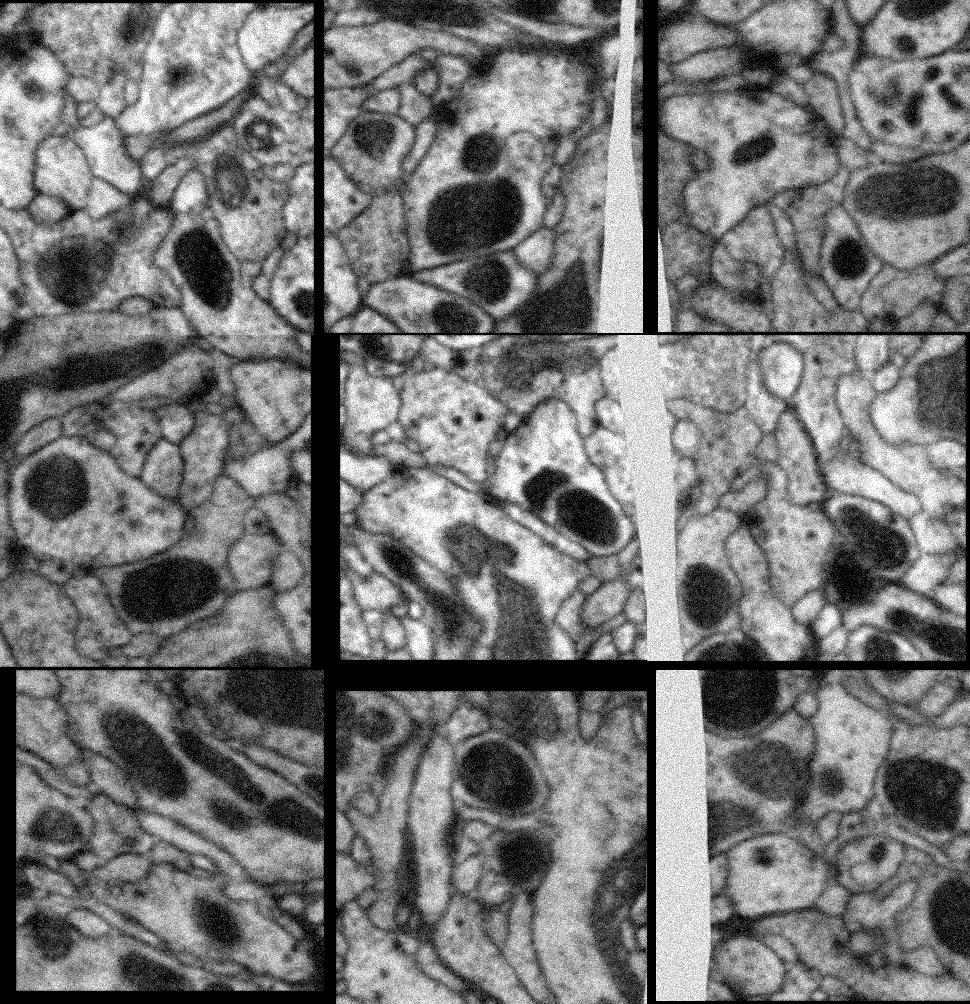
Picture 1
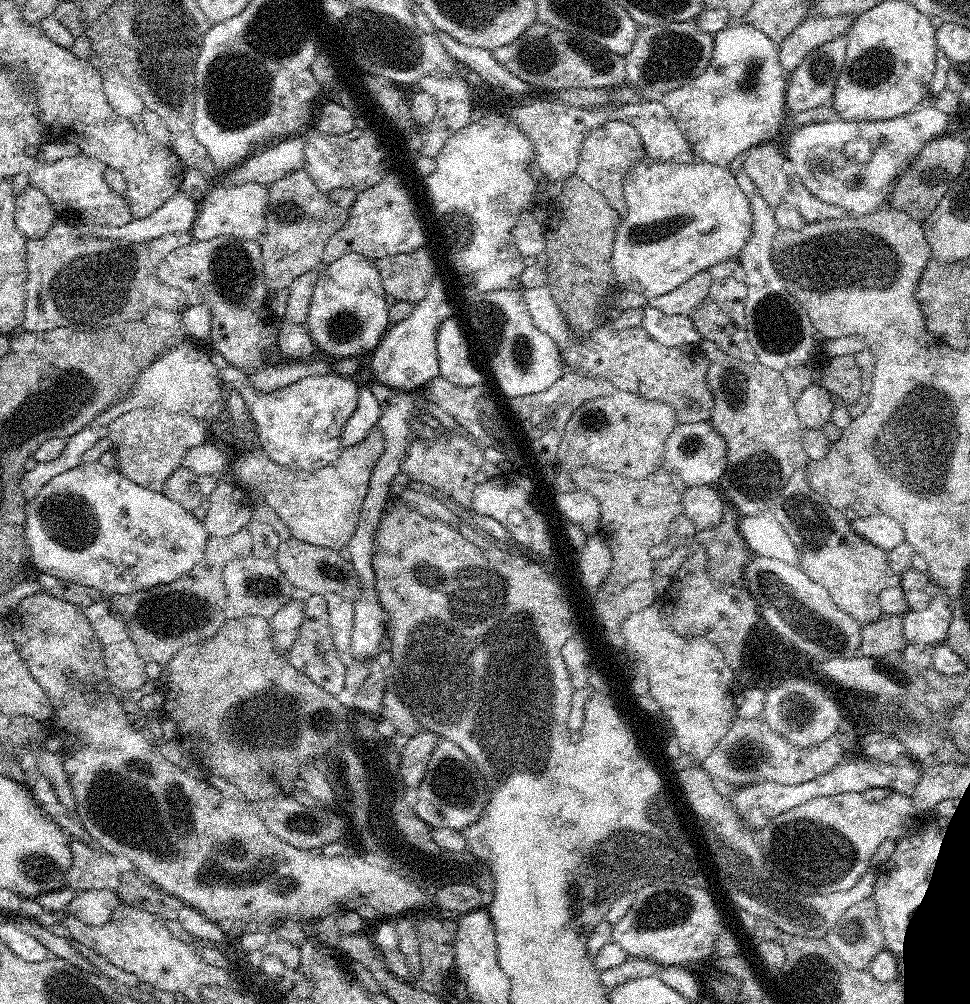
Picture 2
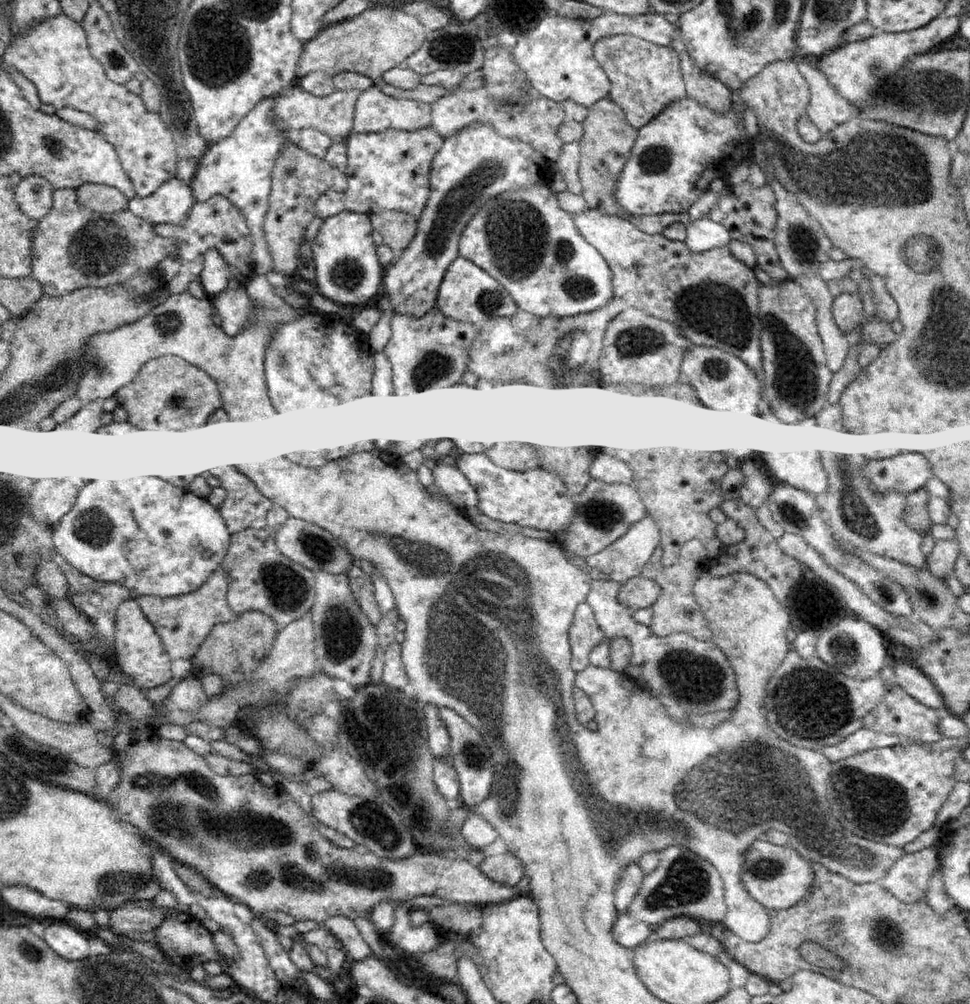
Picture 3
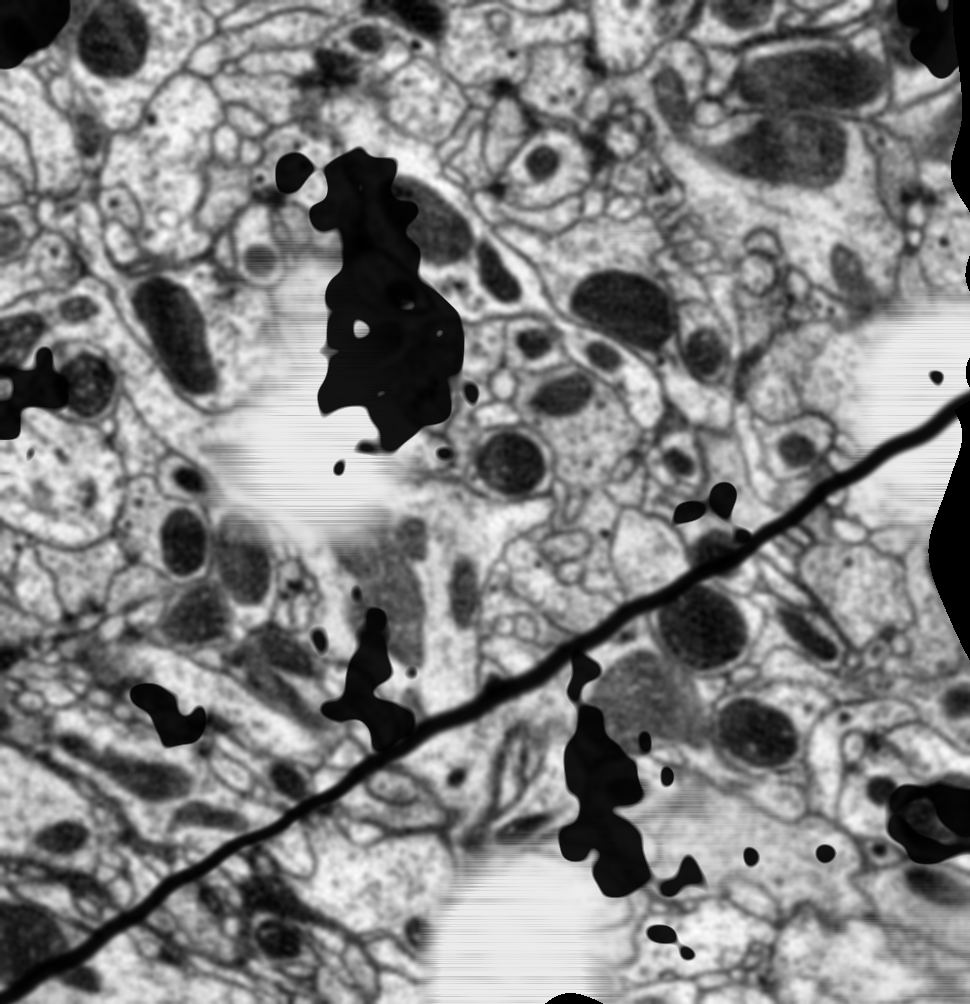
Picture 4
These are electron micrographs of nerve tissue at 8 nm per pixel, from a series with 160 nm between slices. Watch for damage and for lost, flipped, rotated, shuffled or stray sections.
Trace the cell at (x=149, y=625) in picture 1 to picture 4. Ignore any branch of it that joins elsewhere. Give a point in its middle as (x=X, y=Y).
(x=84, y=578)

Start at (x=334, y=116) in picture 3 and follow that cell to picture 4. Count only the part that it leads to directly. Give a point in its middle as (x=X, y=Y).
(x=245, y=121)

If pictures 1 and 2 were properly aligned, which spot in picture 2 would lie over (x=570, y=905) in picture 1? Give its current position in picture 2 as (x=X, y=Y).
(x=542, y=924)

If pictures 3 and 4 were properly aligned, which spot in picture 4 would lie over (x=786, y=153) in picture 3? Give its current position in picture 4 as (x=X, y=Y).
(x=697, y=137)

